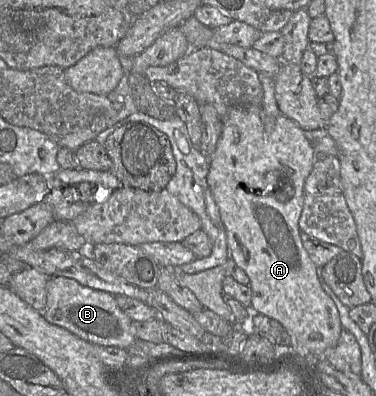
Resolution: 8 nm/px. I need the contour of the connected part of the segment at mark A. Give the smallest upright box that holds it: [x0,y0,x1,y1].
[207,104,343,358]

